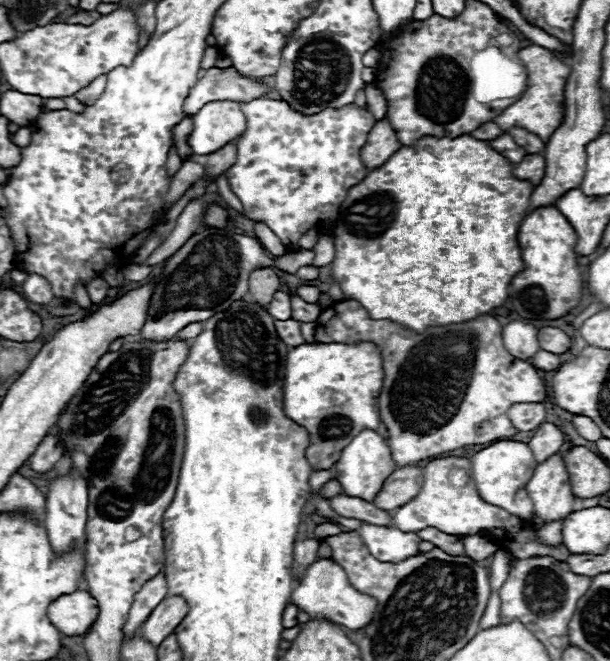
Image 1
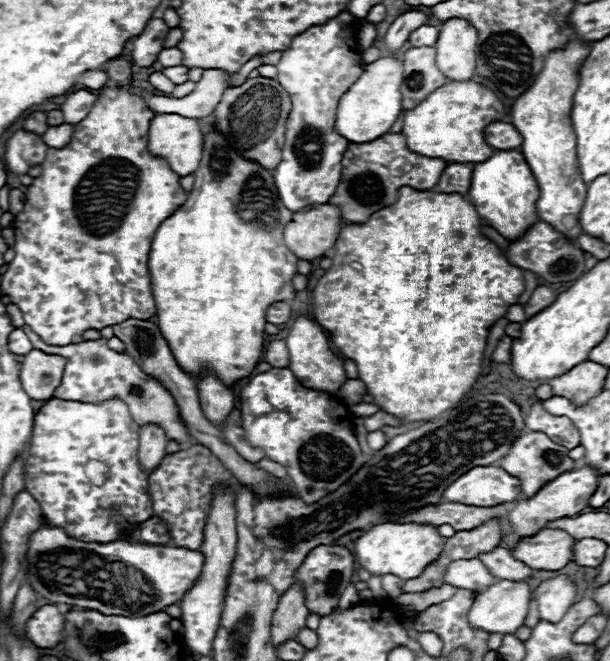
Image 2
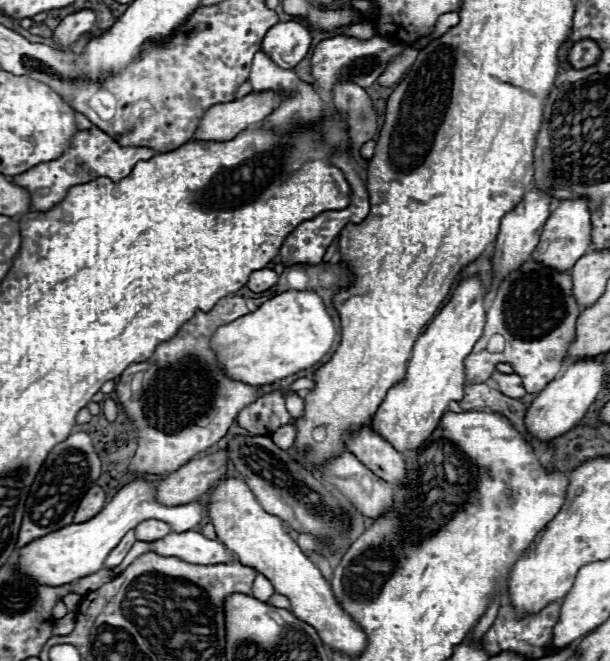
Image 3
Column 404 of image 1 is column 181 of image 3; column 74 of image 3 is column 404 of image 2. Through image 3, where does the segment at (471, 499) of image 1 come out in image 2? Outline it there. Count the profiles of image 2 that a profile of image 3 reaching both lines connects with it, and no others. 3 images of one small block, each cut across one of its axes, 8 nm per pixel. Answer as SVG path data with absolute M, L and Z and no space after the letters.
M382 522L366 530L354 546L356 560L362 568L366 568L370 574L396 574L402 580L410 580L422 574L422 570L432 564L442 548L446 538L438 534L438 528L432 524L394 524L394 522Z

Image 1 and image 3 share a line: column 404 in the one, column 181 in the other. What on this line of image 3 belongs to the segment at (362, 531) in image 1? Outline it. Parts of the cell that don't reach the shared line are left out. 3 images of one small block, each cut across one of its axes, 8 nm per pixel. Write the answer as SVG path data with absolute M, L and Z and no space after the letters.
M194 530L170 532L170 536L152 544L152 552L160 556L176 556L192 564L226 564L226 560L234 558L222 542L208 540Z

